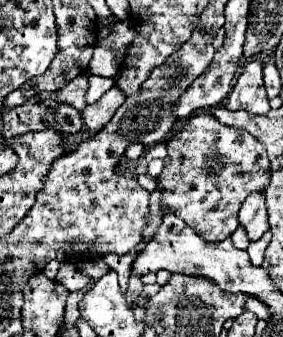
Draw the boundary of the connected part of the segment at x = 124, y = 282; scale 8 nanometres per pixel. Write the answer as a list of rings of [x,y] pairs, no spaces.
[[[137,246],[129,256],[115,256],[115,254],[103,254],[101,260],[105,264],[109,264],[117,274],[119,274],[119,286],[121,286],[121,292],[127,292],[129,276],[131,276],[131,264],[133,264],[133,258],[135,254],[141,250],[141,246]]]

